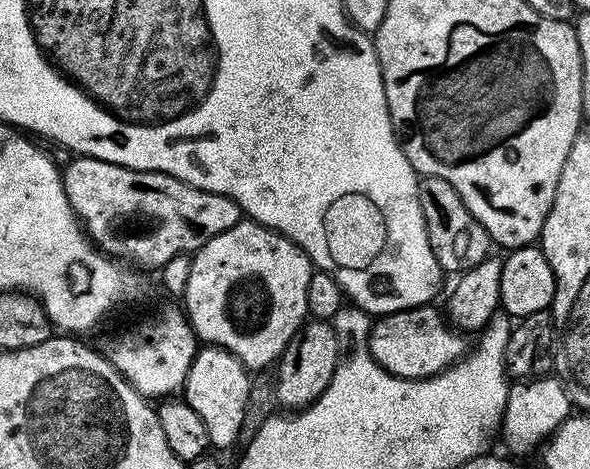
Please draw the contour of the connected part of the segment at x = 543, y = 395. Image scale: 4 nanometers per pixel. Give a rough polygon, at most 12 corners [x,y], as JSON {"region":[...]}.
{"region":[[550,374],[512,382],[501,435],[515,451],[546,444],[573,414]]}

